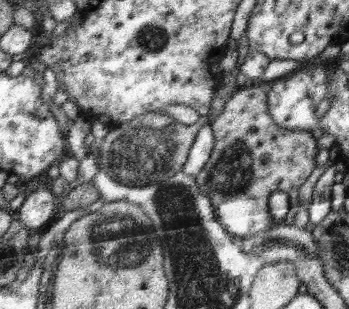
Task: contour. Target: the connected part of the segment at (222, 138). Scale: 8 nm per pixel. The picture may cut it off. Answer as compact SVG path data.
M260 82L247 84L246 88L235 91L211 125L216 143L206 165L195 176L200 191L209 196L215 206L219 221L226 225L231 235L237 237L248 238L268 230L272 225L277 225L277 222L272 221L268 209L268 197L274 191L284 191L289 195L290 209L284 220L279 223L296 223L296 215L300 215L300 211L304 211L306 207L304 199L300 199L300 191L304 191L304 183L308 183L308 179L316 175L316 156L324 149L320 147L320 138L316 139L312 131L287 129L276 124L270 114L271 109L268 91L263 90Z

